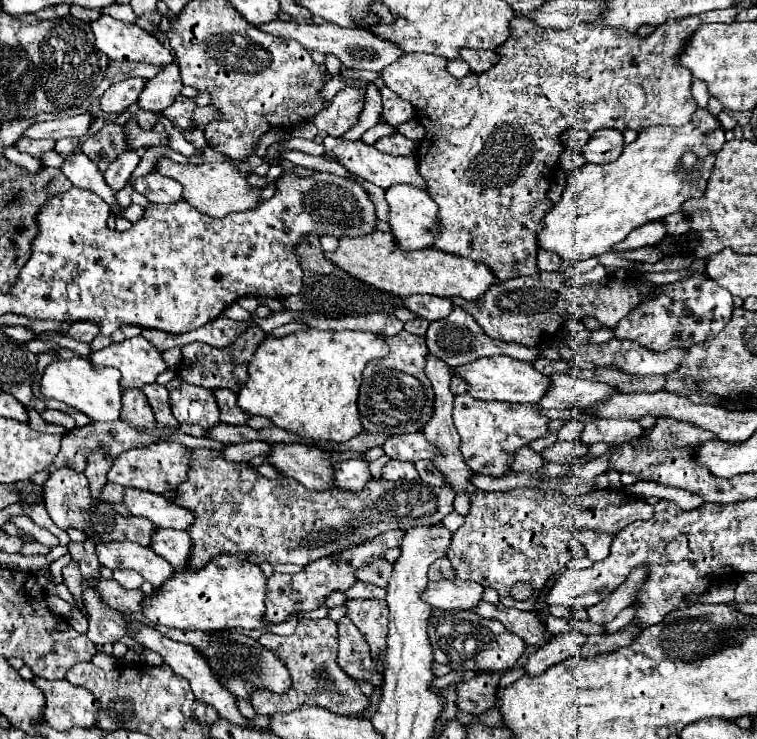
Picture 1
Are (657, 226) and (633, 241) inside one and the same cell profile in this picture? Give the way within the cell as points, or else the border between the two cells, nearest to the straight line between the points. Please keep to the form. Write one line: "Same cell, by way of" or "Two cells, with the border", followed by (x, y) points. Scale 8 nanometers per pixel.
Same cell, by way of (647, 233)

